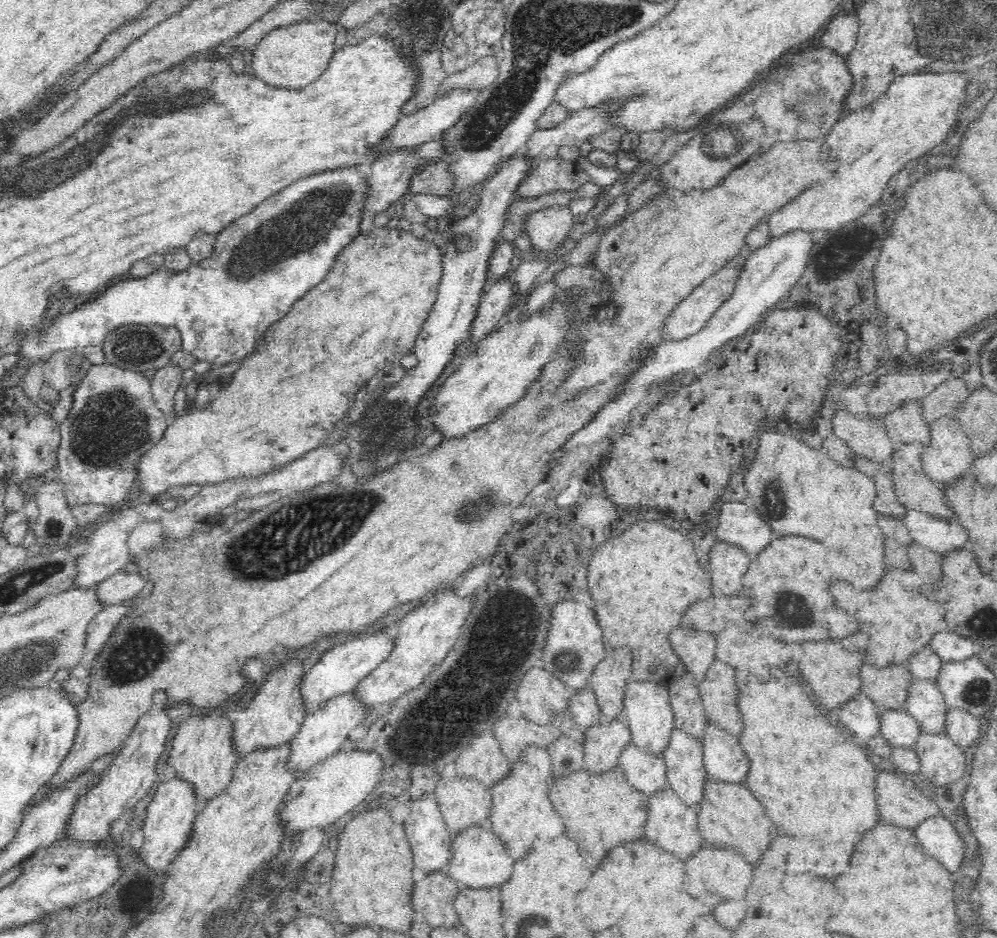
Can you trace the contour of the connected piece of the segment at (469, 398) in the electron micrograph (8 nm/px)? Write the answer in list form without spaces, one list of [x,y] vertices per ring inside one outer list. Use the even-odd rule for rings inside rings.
[[[554,302],[550,310],[540,309],[518,321],[506,321],[478,342],[471,356],[463,358],[460,366],[442,382],[428,408],[428,420],[442,438],[469,434],[493,421],[507,406],[522,398],[541,368],[550,362],[552,356],[558,355],[560,342],[568,336],[567,308],[572,305]]]

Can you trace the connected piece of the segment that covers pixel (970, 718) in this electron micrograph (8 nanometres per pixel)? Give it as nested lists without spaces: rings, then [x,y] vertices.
[[[953,706],[947,707],[946,715],[943,732],[957,742],[961,749],[972,747],[972,741],[980,735],[979,717]]]

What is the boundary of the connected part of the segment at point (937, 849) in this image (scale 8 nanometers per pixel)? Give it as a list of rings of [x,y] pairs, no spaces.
[[[945,812],[926,817],[913,828],[921,847],[950,872],[957,872],[964,858],[964,841]]]

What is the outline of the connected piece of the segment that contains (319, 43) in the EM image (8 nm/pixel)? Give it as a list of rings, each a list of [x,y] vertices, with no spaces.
[[[294,18],[289,25],[278,26],[266,32],[251,50],[252,68],[256,77],[271,85],[298,88],[316,80],[328,68],[335,51],[336,23],[315,19]]]

